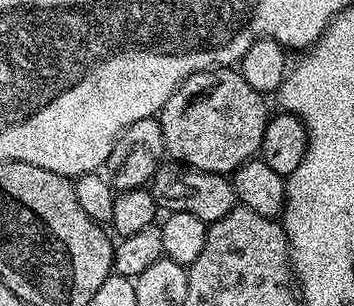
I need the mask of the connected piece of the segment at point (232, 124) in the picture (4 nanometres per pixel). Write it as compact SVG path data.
M214 67L211 71L199 71L186 77L186 81L180 83L180 88L172 94L170 101L166 101L158 116L162 125L165 152L183 166L231 176L233 171L259 152L262 133L266 133L270 118L270 110L264 104L264 99L265 96L250 89L246 77L242 77L239 70L232 67Z

